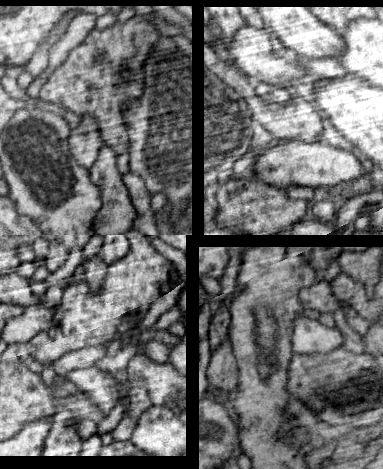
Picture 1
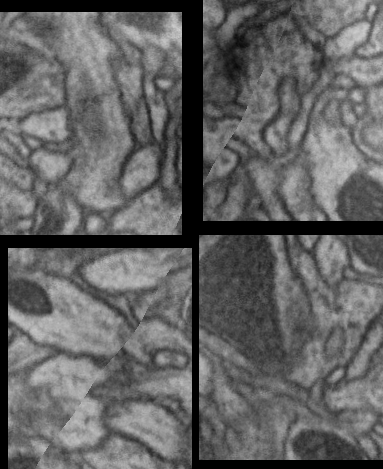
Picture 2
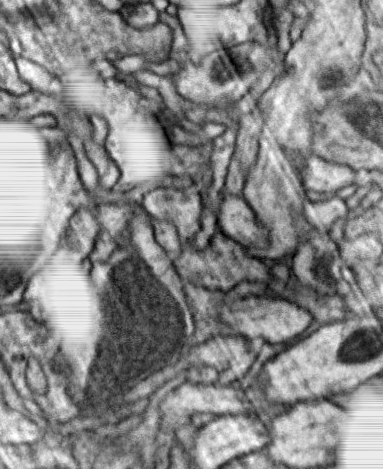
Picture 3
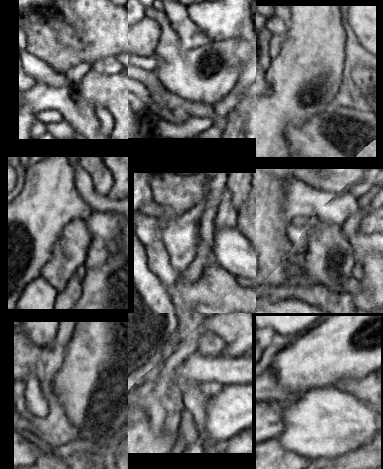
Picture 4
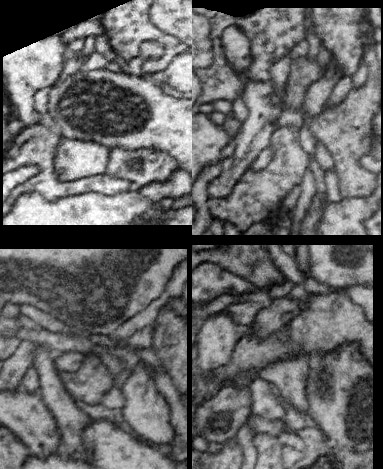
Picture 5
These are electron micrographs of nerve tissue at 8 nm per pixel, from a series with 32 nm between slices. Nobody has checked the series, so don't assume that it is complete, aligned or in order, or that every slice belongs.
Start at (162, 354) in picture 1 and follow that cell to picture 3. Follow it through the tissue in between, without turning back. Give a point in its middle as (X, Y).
(197, 114)

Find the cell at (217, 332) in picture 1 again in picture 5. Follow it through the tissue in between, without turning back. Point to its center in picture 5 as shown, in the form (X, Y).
(245, 314)

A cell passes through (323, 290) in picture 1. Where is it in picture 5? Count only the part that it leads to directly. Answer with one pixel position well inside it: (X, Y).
(263, 404)

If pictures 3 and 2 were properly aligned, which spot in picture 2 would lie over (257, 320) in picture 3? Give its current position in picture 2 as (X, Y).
(132, 274)

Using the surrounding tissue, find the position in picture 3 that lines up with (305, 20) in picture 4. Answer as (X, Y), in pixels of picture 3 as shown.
(325, 2)

